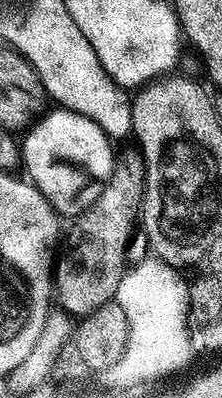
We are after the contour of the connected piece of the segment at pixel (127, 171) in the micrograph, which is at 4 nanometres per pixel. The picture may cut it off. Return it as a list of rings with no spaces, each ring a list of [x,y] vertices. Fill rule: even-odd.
[[[131,148],[128,154],[118,155],[111,179],[103,186],[101,196],[83,214],[74,219],[67,251],[53,266],[53,290],[58,305],[75,318],[84,318],[114,299],[121,280],[127,252],[137,230],[137,215],[141,210],[145,171],[143,155]],[[124,261],[124,262],[123,262]],[[60,302],[60,304],[59,304]]]

